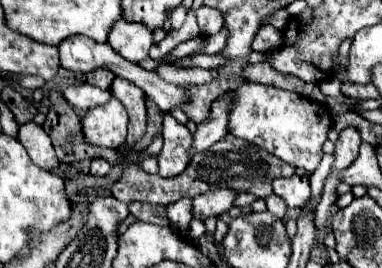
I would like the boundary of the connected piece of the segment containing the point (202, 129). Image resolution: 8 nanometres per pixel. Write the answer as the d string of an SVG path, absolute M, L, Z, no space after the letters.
M224 97L216 103L212 103L212 111L208 121L196 125L196 131L192 135L192 155L208 149L214 145L218 139L228 135L228 109L230 109L230 99Z

